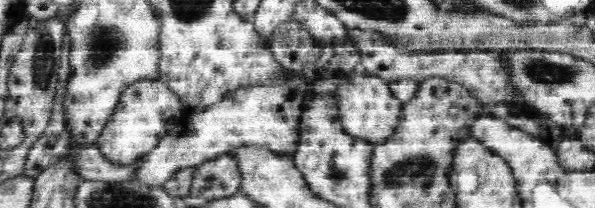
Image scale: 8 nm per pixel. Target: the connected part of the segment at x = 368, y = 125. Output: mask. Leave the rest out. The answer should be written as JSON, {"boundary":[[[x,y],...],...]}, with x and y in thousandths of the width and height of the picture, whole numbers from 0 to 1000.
{"boundary":[[[607,317],[590,337],[578,327],[553,370],[563,380],[563,423],[556,452],[563,452],[560,476],[566,481],[566,572],[582,639],[603,663],[612,692],[637,692],[654,644],[661,644],[674,538],[674,486],[659,447],[655,389],[644,385]]]}

